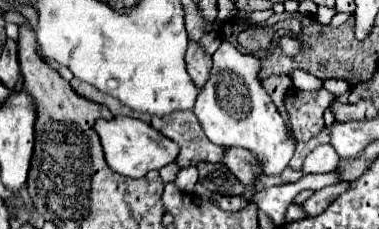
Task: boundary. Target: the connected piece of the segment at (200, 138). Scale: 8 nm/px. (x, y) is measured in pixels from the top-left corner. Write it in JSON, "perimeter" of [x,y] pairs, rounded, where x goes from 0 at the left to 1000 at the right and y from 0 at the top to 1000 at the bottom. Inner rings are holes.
{"perimeter":[[[507,485],[454,493],[443,511],[401,511],[401,555],[475,633],[464,721],[475,738],[507,729],[528,703],[586,703],[596,651],[565,633],[528,563]]]}

